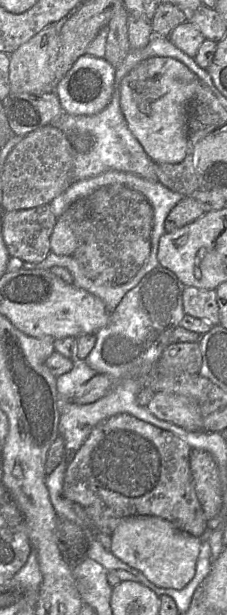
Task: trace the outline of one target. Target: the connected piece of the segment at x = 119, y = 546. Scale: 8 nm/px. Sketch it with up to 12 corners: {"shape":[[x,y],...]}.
{"shape":[[130,516],[110,551],[162,588],[195,575],[202,541]]}

